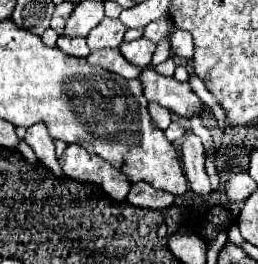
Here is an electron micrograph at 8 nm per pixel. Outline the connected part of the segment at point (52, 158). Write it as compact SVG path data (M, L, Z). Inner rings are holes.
M38 122L34 126L30 126L26 130L24 142L34 150L34 154L38 156L38 160L42 160L44 164L48 164L48 168L52 168L52 172L58 178L64 178L64 173L60 166L58 166L58 158L54 154L54 140L48 134L48 128L44 122Z

